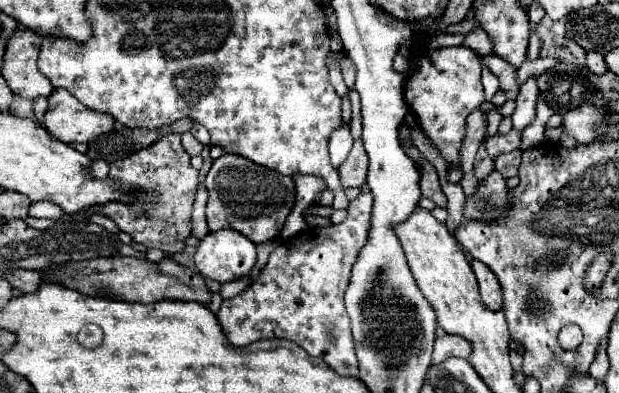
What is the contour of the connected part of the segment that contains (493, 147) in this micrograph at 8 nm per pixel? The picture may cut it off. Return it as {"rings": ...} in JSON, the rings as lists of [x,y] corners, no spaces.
{"rings":[[[511,129],[511,133],[507,133],[507,135],[495,133],[493,137],[487,137],[488,154],[492,158],[501,155],[501,153],[509,153],[513,149],[519,149],[519,145],[521,145],[521,133],[515,129]]]}

